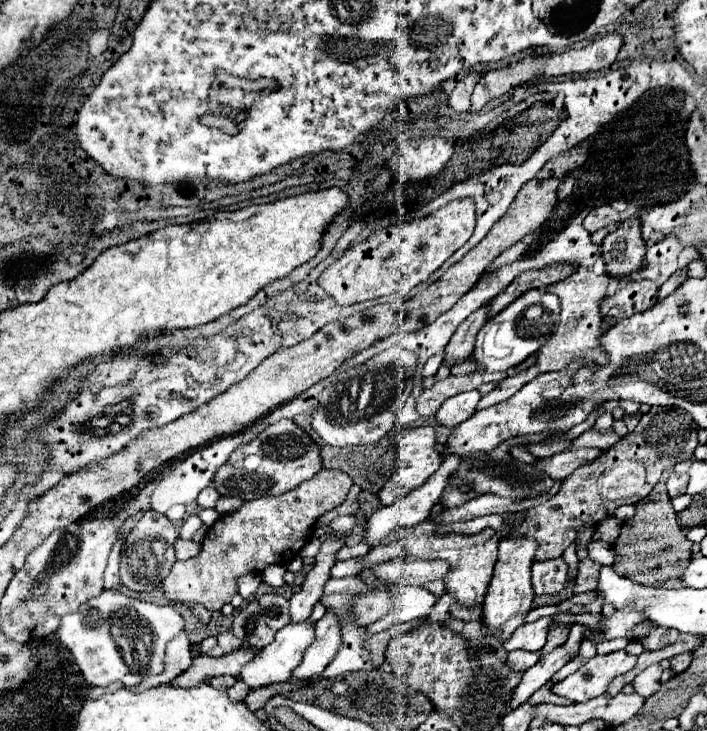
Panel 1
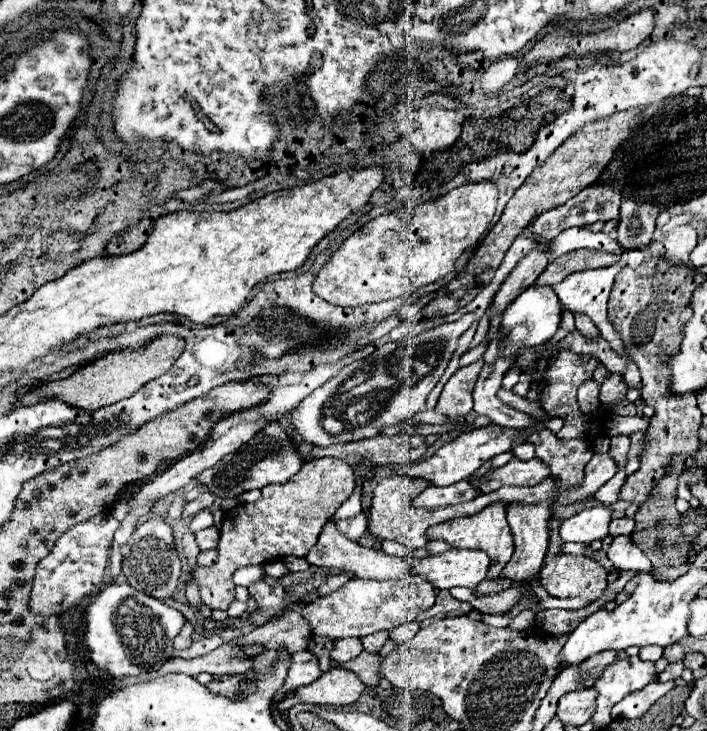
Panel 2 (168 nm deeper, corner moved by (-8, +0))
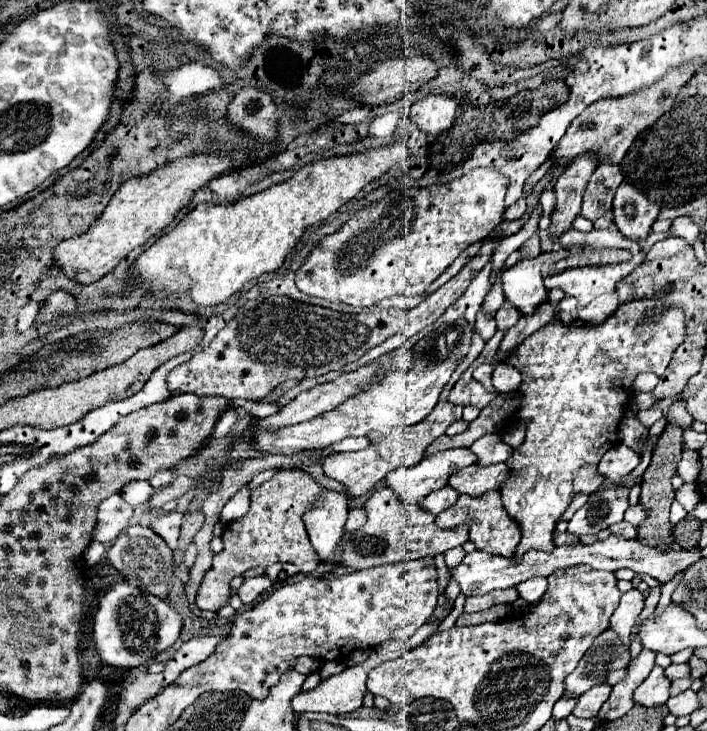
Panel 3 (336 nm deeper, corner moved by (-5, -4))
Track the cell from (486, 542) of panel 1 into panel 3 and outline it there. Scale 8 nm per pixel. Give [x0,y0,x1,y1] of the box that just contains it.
[436,490,522,558]

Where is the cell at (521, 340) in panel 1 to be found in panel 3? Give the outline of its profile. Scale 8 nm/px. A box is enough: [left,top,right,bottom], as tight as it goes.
[502,254,548,314]

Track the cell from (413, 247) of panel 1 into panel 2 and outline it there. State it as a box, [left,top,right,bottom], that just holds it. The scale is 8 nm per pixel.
[313,182,497,306]

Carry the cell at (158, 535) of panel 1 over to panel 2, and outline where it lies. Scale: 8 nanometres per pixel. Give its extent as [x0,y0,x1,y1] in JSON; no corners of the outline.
[123,518,181,598]

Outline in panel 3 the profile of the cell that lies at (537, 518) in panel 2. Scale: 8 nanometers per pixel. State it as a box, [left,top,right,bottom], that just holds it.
[500,298,686,560]

